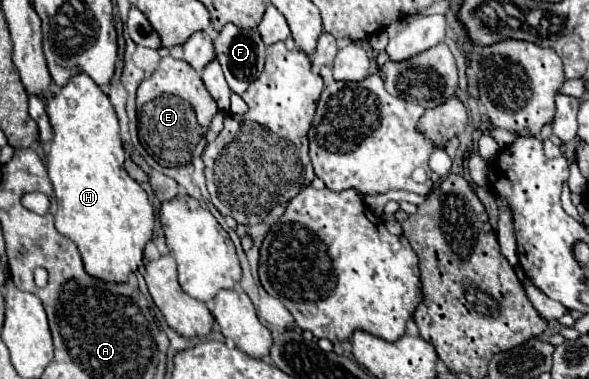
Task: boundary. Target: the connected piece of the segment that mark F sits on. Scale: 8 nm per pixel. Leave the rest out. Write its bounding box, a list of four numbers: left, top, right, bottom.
[214,24,264,96]

